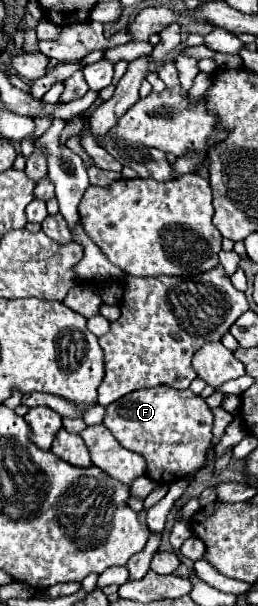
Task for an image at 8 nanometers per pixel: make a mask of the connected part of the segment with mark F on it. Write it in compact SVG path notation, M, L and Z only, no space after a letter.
M154 387L154 389L142 389L132 391L130 395L124 395L122 399L110 403L106 407L104 425L112 431L112 435L118 439L118 443L130 451L140 453L146 459L146 477L160 483L170 485L194 469L202 467L210 439L212 439L212 409L206 405L206 401L200 395L194 395L190 389L172 389L172 387Z

